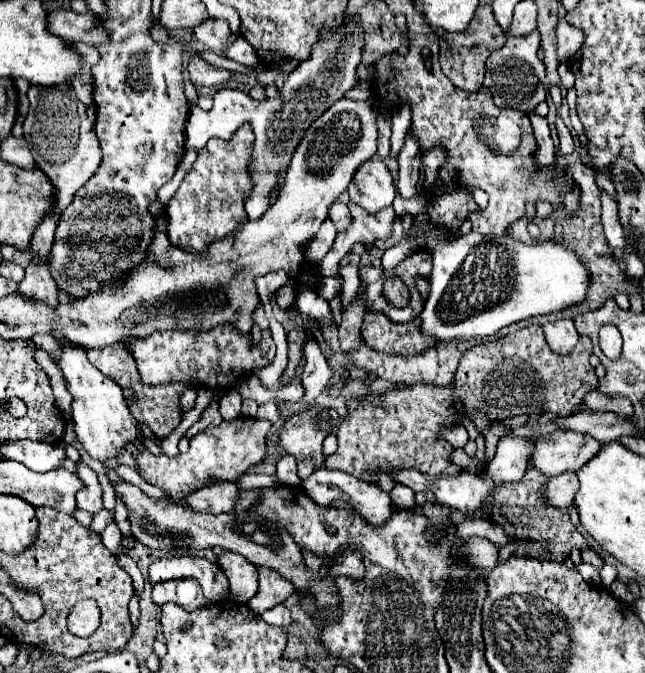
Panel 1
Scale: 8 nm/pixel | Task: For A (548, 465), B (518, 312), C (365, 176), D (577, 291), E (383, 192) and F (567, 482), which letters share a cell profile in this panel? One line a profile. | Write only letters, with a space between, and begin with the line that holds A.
A
B D
C E
F

